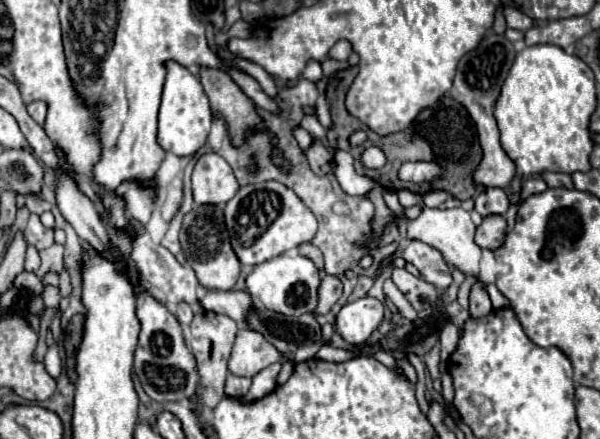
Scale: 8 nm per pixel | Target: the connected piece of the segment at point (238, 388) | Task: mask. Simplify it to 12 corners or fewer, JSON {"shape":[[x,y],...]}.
{"shape":[[227,375],[227,395],[245,395],[249,377]]}

